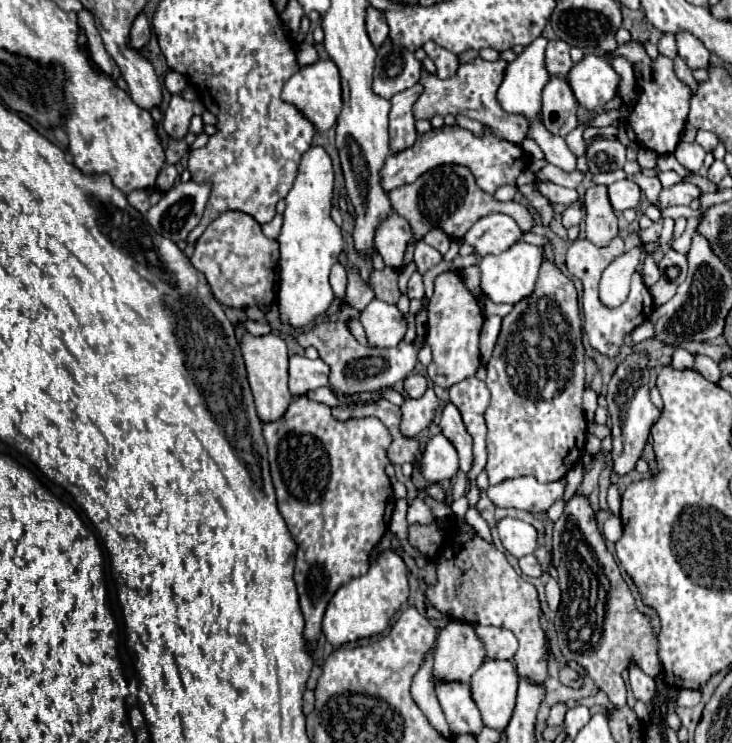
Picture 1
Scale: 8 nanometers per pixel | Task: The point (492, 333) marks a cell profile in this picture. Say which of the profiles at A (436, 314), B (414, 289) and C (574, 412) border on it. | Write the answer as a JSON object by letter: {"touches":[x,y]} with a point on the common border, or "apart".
{"A":{"touches":[479,340]},"B":"apart","C":{"touches":[496,341]}}

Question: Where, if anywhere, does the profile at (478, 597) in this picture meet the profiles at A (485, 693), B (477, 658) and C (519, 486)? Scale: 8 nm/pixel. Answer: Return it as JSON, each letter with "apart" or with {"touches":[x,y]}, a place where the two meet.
{"A":{"touches":[516,669]},"B":{"touches":[461,621]},"C":"apart"}

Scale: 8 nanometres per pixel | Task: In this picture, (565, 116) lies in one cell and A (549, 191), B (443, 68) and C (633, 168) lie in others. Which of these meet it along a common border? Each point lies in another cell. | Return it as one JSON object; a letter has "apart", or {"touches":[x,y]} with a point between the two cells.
{"A":"apart","B":"apart","C":"apart"}

